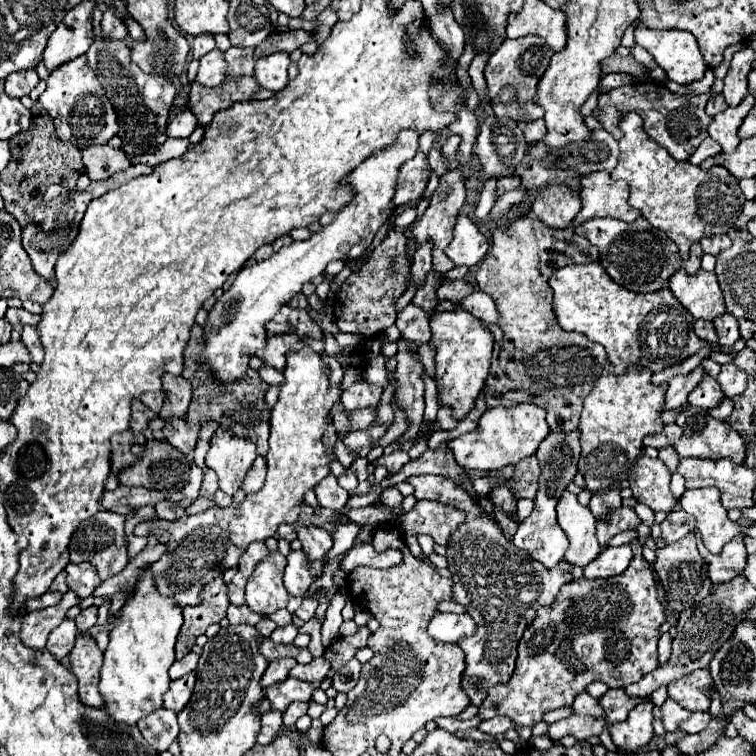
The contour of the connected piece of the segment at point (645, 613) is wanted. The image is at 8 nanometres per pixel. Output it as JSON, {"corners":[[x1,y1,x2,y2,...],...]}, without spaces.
{"corners":[[634,539,630,546,634,559,622,575,594,581,574,579,562,585,552,605,536,611,534,621,526,627,518,643,518,659,512,679,506,685,496,685,488,691,488,697,478,711,480,719,504,715,510,717,516,727,532,727,542,721,542,715,546,711,572,705,574,695,582,693,594,681,602,681,608,687,626,687,628,683,638,681,642,675,658,667,656,643,660,637,658,627,664,623,664,607,658,601,652,569,642,555,643,547,639,539]]}

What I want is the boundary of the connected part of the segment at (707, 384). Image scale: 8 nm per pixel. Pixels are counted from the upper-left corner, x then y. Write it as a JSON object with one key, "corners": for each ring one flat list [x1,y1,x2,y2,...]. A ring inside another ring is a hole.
{"corners":[[704,375,702,381,698,383,698,387,688,395,688,403,694,407,704,407,704,409,712,409,720,403,720,399,724,397,718,381,710,375]]}

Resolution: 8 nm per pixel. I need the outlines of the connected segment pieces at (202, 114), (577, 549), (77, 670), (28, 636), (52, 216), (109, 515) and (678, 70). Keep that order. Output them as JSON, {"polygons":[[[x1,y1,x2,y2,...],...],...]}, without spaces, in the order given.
{"polygons":[[[228,77,218,87,202,87,198,81,190,85,188,109,196,115,198,127,206,127,212,115,220,109,232,107,236,101,254,101,258,95,258,83,252,77]],[[562,491,558,499,558,525,570,539,570,547,566,551,566,561,586,567,600,551,600,543,596,539,596,519,592,511,578,503,578,495,572,491]],[[76,637,76,645,68,655,70,671,78,679,78,693,84,705,100,709,104,705,98,693,98,671,102,665,102,651,92,637]],[[68,591,68,593,64,593,64,597,58,605,52,605,52,607,40,609,40,611,28,611,22,617,22,633,20,633,22,641,28,647,44,649,50,631,54,627,58,627,66,619,66,611,78,603,80,603,80,597,74,595,74,591]],[[50,185,48,191,44,193,40,207,36,209,32,221,22,229,22,243,24,243,28,257,32,259,34,271,42,279,48,279,52,285,54,285,54,265,56,265,58,257,66,251,66,247,70,247,70,243,76,239,78,225,82,221,86,205,92,199,94,199,94,193,88,189,86,191,72,189,70,191,70,189,64,189,60,185]],[[106,509,98,511,90,519,82,521,70,541,70,561,72,563,82,563,82,561,92,563,100,581,106,581,108,577,120,573,128,563,126,541,124,541,124,521,126,521,124,515,114,513,114,511,106,511]],[[638,25,634,37,676,83,696,81,708,69,702,51,698,51,698,41,688,31,658,31]]]}

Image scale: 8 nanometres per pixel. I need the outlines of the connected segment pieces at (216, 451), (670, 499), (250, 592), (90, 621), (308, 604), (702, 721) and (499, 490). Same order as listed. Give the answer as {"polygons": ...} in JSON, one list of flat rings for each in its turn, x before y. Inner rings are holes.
{"polygons":[[[216,431,210,441,206,465,218,475,220,489,234,495,242,489,242,479,256,459,256,445,236,437,232,431]],[[638,457,628,477,634,499,648,505,652,511,672,511,678,499,670,491,670,471,660,459]],[[278,551,262,559,246,585,246,605,260,615,270,615,288,605,288,591,282,581,286,557]],[[92,605,92,607,88,607,88,609,82,609,82,613,80,613,74,621,76,621,78,631,82,633,82,631,90,629,90,627,96,623,96,619,98,619,98,607]],[[304,597,302,605,296,609,296,617,300,617,302,621,310,621,316,613,316,607,318,607,318,601,314,601,312,597],[306,599,310,599,310,601,306,601]],[[694,711,686,723,682,723,680,731,684,733,700,733,704,727,710,723,710,713,708,711]],[[500,483,500,485,492,487,490,493,488,493,488,497,490,497,490,501,494,503,494,507,502,509,508,517,514,515,514,505,516,505,518,497,510,491,510,487,506,487,506,483]]]}

